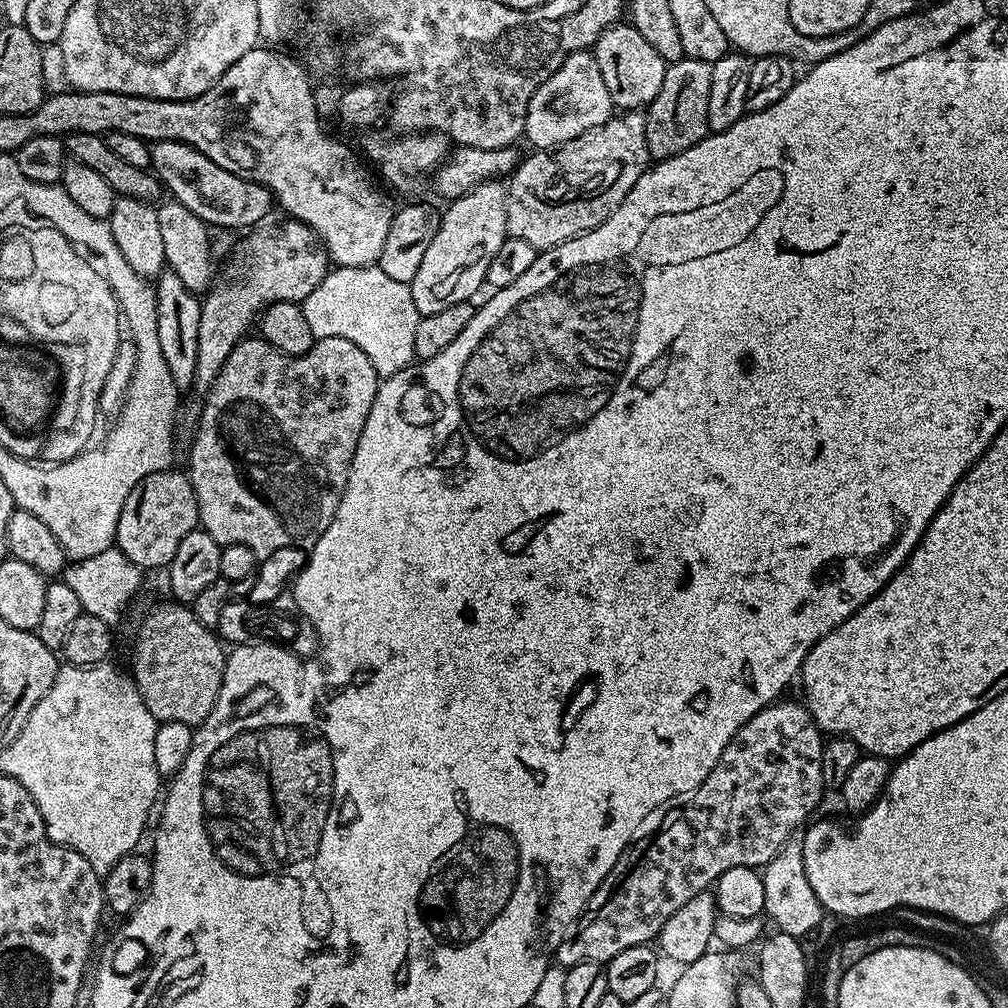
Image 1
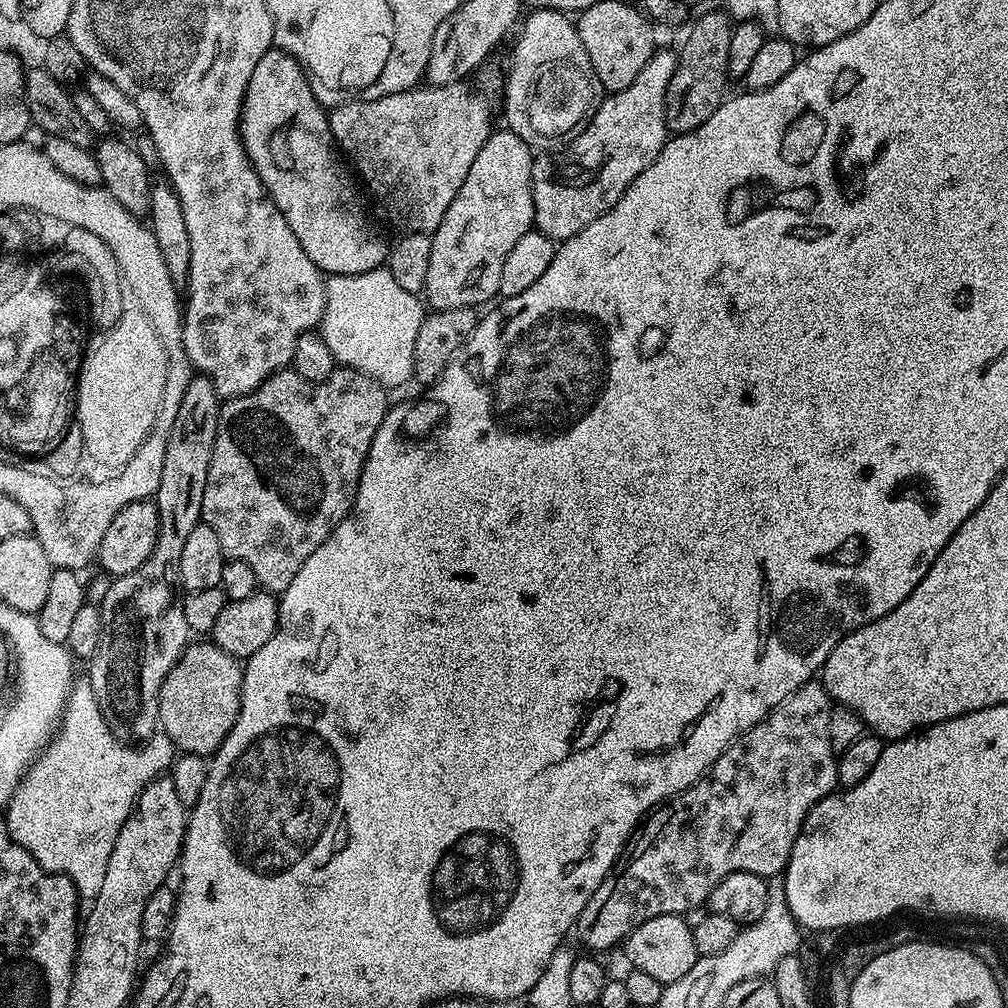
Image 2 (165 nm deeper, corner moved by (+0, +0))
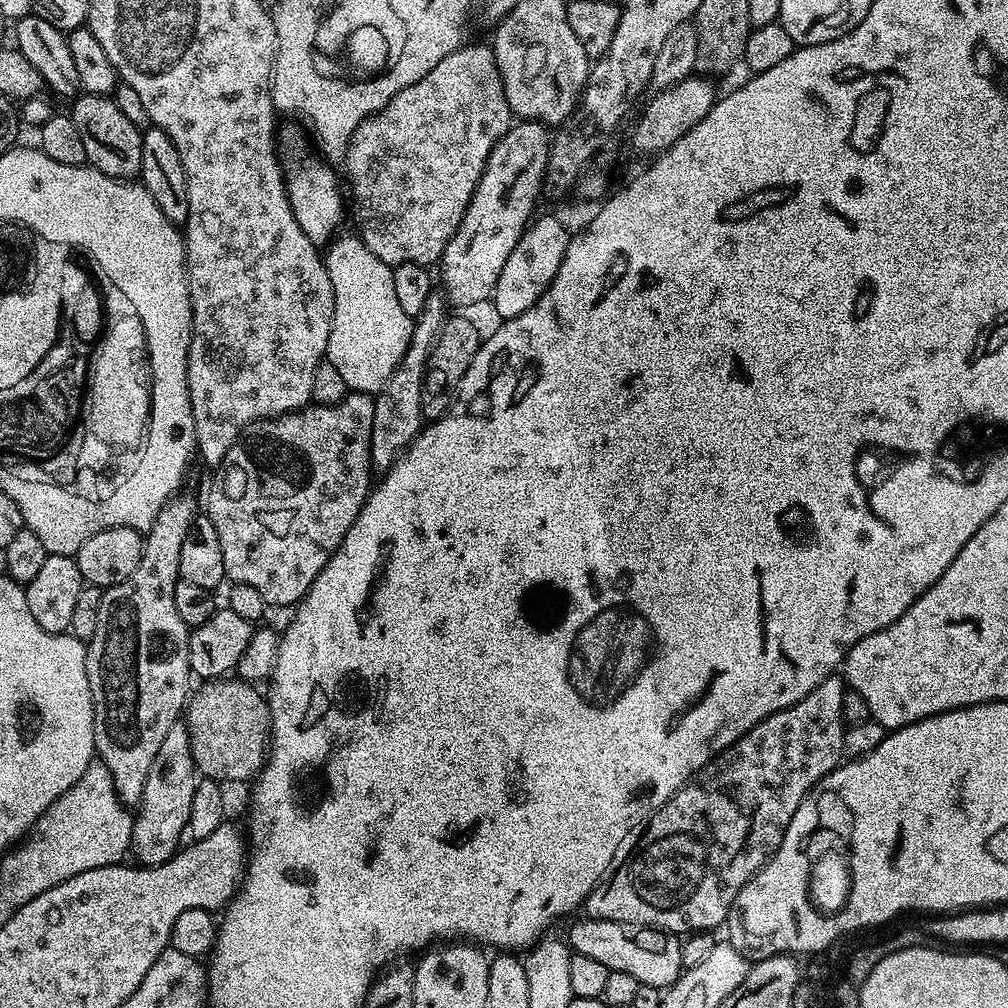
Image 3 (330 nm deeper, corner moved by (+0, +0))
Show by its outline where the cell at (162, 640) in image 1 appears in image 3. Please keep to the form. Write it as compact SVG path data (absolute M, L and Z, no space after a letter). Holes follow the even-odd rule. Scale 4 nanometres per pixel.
M217 678L199 686L186 705L190 748L197 773L221 782L251 781L259 776L272 739L272 715L265 693L259 692L255 683L239 678Z

